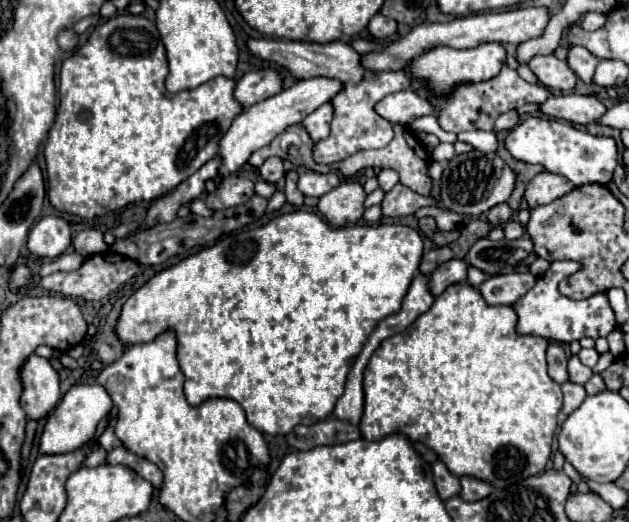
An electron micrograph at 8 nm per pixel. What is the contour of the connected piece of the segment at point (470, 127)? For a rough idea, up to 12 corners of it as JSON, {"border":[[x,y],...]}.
{"border":[[502,65],[494,79],[432,101],[444,131],[492,131],[494,119],[552,95]]}

